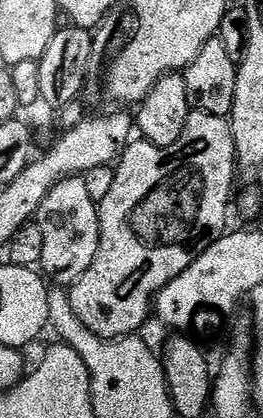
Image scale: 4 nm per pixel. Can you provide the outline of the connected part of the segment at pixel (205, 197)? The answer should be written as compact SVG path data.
M192 112L186 122L186 130L182 130L182 138L178 138L178 142L174 142L174 146L159 148L146 139L133 139L128 147L124 149L118 163L115 165L115 170L114 186L110 186L110 194L106 194L106 198L99 201L98 204L100 210L100 245L98 246L98 254L94 258L90 270L86 270L86 274L82 274L82 278L78 278L78 282L73 284L68 292L68 301L72 304L74 314L80 319L82 326L86 326L86 330L98 334L107 341L120 340L123 336L139 333L141 331L140 327L147 322L148 316L150 320L150 313L153 311L156 295L170 281L181 276L211 246L213 240L217 240L218 237L225 235L226 229L229 227L229 225L227 226L228 203L231 200L233 203L234 200L234 192L232 196L232 183L236 180L236 172L238 173L236 143L234 142L231 123L223 116L211 116L201 112Z

